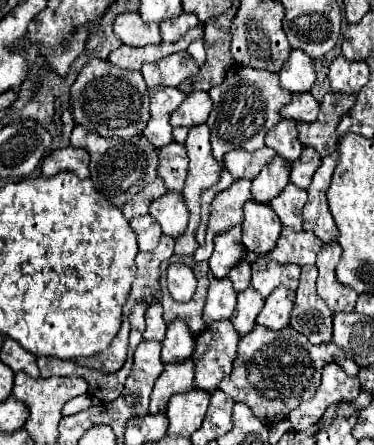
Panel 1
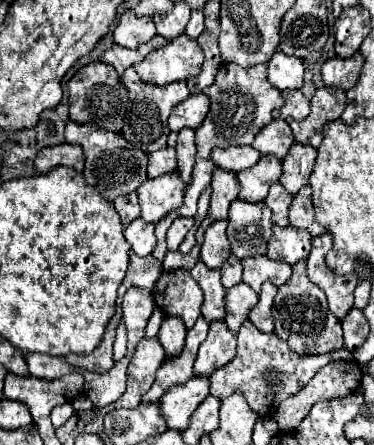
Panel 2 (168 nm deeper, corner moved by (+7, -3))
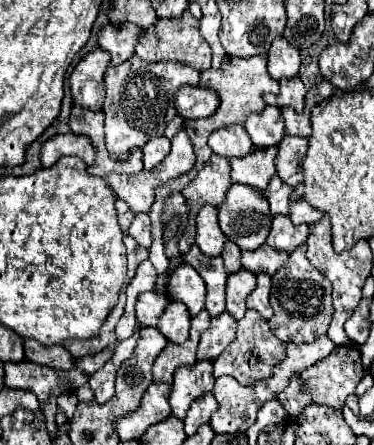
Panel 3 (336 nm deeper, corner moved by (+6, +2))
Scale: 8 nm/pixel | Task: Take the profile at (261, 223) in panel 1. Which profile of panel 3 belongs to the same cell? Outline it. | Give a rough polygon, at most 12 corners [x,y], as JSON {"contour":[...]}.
{"contour":[[234,183],[218,209],[240,249],[266,243],[272,215],[262,191]]}

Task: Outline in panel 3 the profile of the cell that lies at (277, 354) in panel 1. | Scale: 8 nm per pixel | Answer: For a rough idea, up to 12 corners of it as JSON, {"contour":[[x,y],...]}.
{"contour":[[248,309],[214,379],[258,383],[286,357],[268,323]]}

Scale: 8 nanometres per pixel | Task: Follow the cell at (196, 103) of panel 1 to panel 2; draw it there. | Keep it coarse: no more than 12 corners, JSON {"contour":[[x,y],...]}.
{"contour":[[191,94],[173,108],[169,128],[199,128],[209,98]]}

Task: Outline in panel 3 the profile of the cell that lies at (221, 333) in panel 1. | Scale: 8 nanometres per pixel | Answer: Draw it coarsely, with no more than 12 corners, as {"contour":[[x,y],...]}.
{"contour":[[214,317],[200,337],[198,361],[214,361],[234,341],[234,317]]}

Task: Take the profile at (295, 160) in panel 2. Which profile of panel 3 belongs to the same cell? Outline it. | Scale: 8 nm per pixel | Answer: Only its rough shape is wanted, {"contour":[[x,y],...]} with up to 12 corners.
{"contour":[[286,135],[278,145],[276,171],[284,183],[304,181],[308,139]]}

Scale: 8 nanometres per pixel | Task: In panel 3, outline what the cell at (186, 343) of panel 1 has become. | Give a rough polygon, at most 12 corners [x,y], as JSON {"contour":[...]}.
{"contour":[[170,301],[160,315],[158,331],[170,343],[184,343],[190,313]]}

